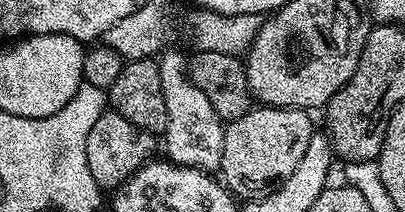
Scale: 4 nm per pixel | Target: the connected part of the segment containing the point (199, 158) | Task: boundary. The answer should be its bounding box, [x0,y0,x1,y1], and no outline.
[158,48,225,172]

